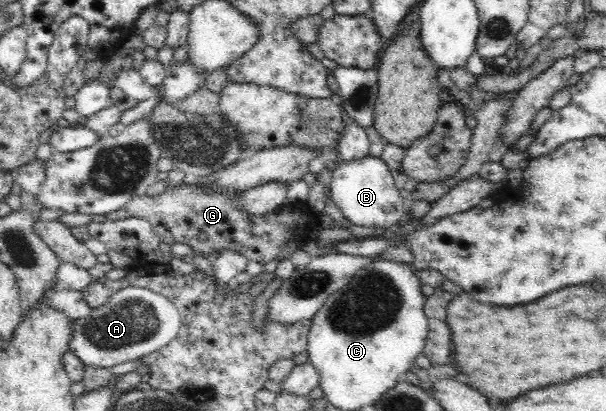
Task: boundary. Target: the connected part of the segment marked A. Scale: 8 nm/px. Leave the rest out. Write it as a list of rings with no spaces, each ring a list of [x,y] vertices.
[[[145,284],[128,285],[111,294],[110,299],[99,308],[93,309],[88,317],[73,320],[71,326],[69,350],[85,366],[112,368],[114,365],[120,365],[126,361],[141,359],[164,345],[168,345],[180,329],[180,314],[168,298],[152,292],[145,287]]]

